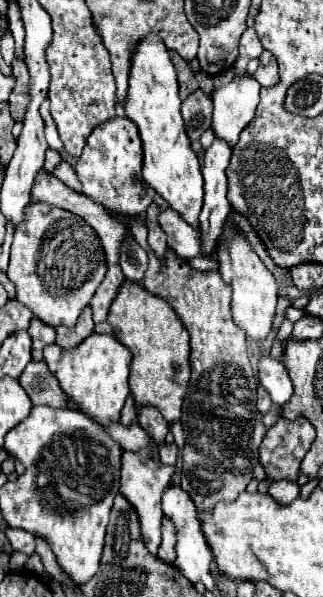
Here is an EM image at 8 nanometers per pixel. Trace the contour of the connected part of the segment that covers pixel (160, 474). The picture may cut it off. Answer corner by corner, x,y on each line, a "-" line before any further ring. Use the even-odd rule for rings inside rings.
147,448
136,453
123,451
123,455
121,455
121,487
119,487
119,491
135,507
139,521
141,521
143,541
153,555
157,553
157,547
161,543
161,517
163,517
161,495
167,489
167,485
171,483
171,475
174,474
174,471
173,466
157,465

